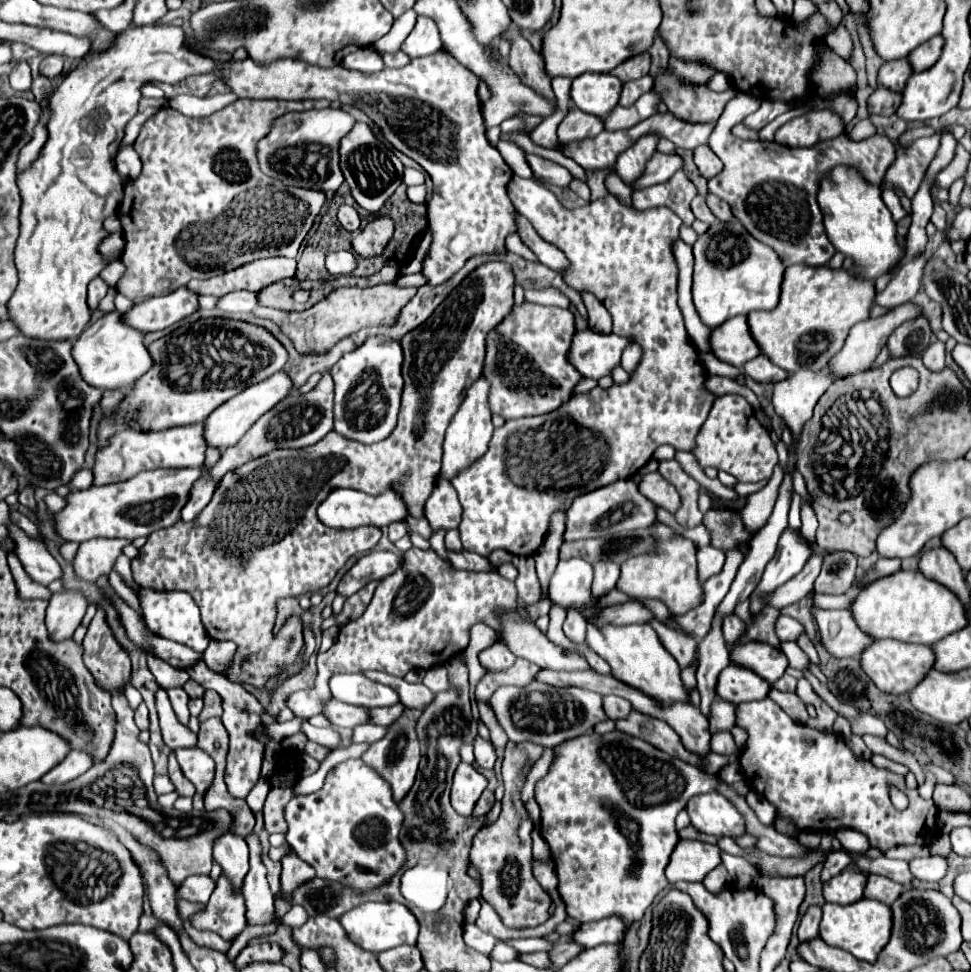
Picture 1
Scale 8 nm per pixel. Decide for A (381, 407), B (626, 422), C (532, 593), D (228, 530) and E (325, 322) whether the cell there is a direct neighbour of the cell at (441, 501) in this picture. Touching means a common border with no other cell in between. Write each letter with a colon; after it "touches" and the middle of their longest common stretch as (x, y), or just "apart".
A: apart
B: touches (459, 503)
C: apart
D: touches (429, 497)
E: apart

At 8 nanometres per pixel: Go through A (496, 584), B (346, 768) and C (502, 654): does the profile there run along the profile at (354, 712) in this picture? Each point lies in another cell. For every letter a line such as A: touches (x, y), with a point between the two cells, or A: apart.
A: touches (325, 704)
B: apart
C: apart

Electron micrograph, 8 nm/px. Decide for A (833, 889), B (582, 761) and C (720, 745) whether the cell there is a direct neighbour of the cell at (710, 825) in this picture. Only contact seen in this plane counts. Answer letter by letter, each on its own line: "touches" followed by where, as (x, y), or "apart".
A: apart
B: touches (698, 795)
C: apart

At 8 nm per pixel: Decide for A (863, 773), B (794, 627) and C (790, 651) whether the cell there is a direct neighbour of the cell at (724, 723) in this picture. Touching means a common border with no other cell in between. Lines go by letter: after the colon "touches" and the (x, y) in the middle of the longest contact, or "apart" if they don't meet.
A: touches (734, 714)
B: apart
C: apart

